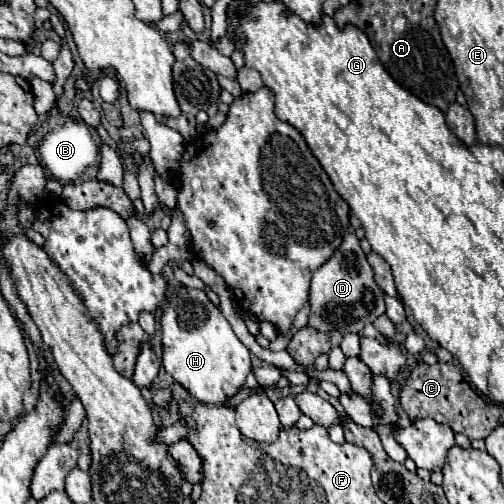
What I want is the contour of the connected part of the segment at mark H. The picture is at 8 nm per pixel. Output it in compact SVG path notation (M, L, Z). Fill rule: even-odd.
M180 287L168 297L168 305L162 311L162 343L164 343L164 353L162 353L162 365L166 373L174 377L176 383L180 383L196 401L204 405L220 405L228 397L236 395L238 389L244 385L250 369L250 351L242 341L236 337L232 331L230 323L226 317L220 313L220 309L206 297L204 291L200 289L188 289Z

